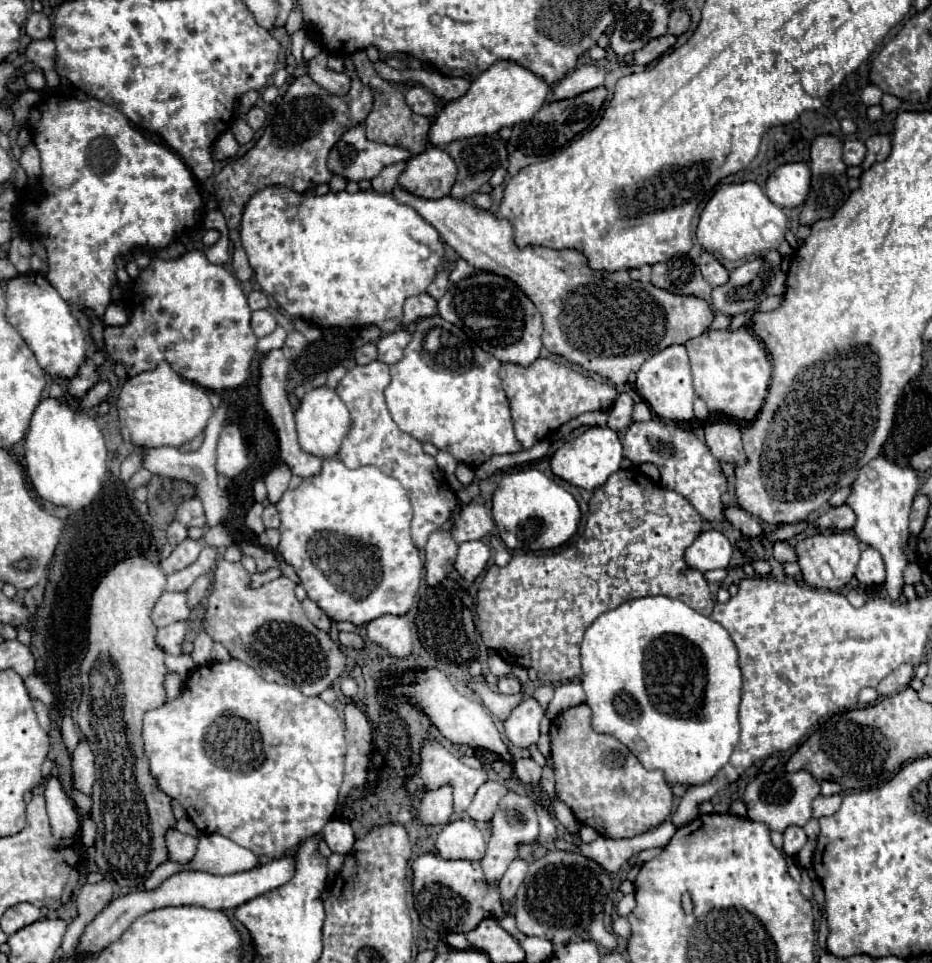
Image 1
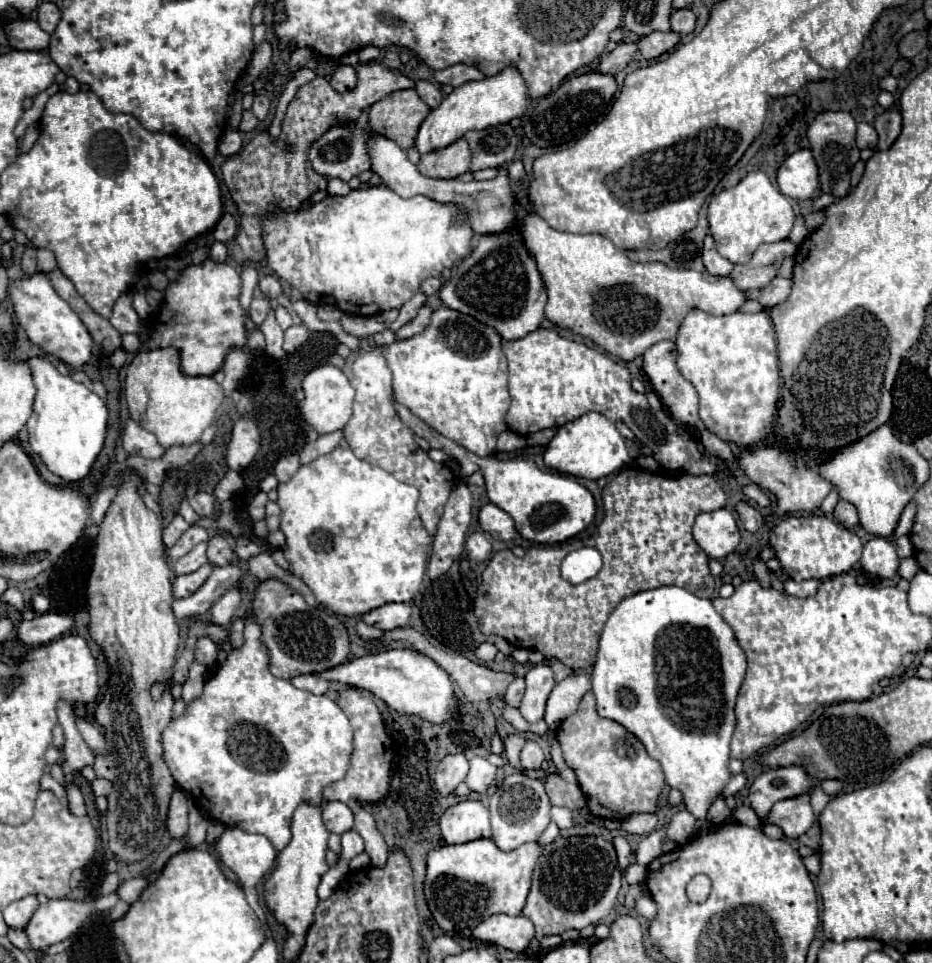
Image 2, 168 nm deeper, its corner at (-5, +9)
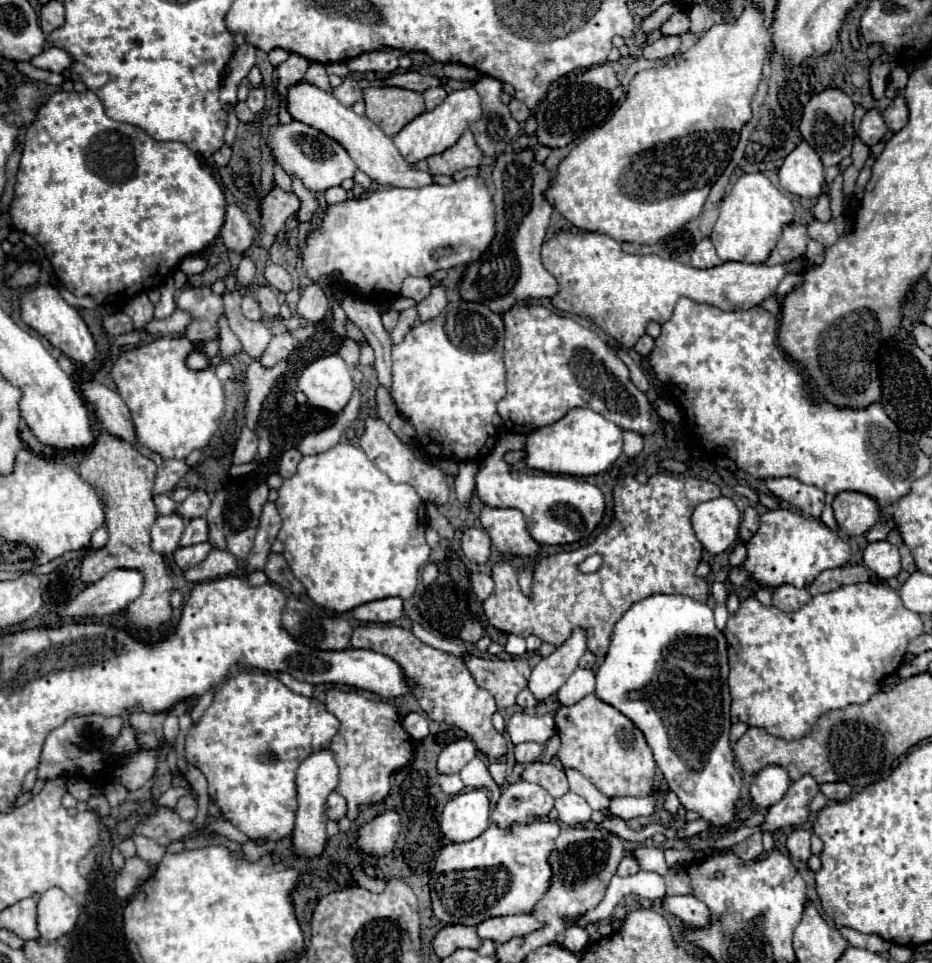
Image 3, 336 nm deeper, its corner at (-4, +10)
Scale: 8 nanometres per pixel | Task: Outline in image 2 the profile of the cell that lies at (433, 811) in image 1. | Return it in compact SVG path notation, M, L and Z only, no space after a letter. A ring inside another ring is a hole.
M450 754L446 756L434 774L434 786L440 796L450 796L458 788L460 782L466 780L468 774L468 760L464 754Z

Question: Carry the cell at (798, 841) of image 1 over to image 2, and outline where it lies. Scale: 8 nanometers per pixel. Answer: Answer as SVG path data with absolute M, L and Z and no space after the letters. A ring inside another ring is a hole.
M810 796L782 800L772 808L772 812L764 820L778 824L784 830L786 838L800 838L816 820L808 798Z

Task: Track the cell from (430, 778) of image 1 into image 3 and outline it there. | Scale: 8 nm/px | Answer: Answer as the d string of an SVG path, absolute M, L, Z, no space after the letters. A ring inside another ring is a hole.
M479 757L471 759L471 761L461 769L459 777L461 777L461 781L463 781L467 787L487 787L487 789L491 789L491 791L497 789L493 777L489 775L487 765L485 765L483 759L479 759Z

